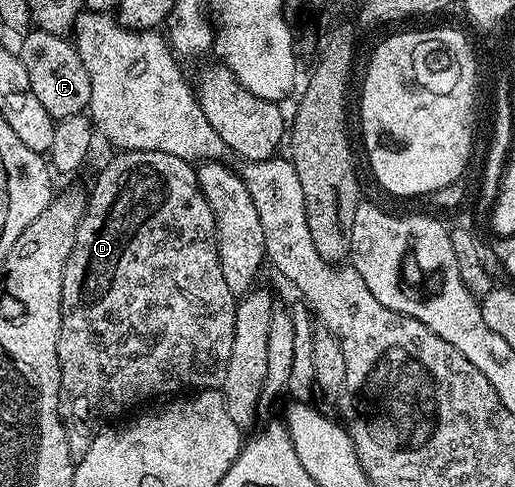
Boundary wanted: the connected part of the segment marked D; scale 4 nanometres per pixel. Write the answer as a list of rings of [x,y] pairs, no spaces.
[[[123,150],[115,153],[115,158],[103,168],[94,182],[94,191],[88,194],[86,213],[76,232],[76,244],[64,264],[62,277],[62,319],[60,320],[60,340],[58,341],[58,359],[60,360],[60,396],[58,411],[68,436],[68,452],[75,460],[82,458],[92,440],[98,435],[100,424],[106,424],[109,418],[146,402],[149,398],[158,398],[161,394],[182,392],[201,392],[216,390],[224,384],[228,372],[228,356],[232,356],[234,339],[234,307],[236,296],[224,281],[224,272],[220,268],[218,255],[218,229],[212,208],[198,186],[198,172],[191,163],[180,156],[155,150]]]

